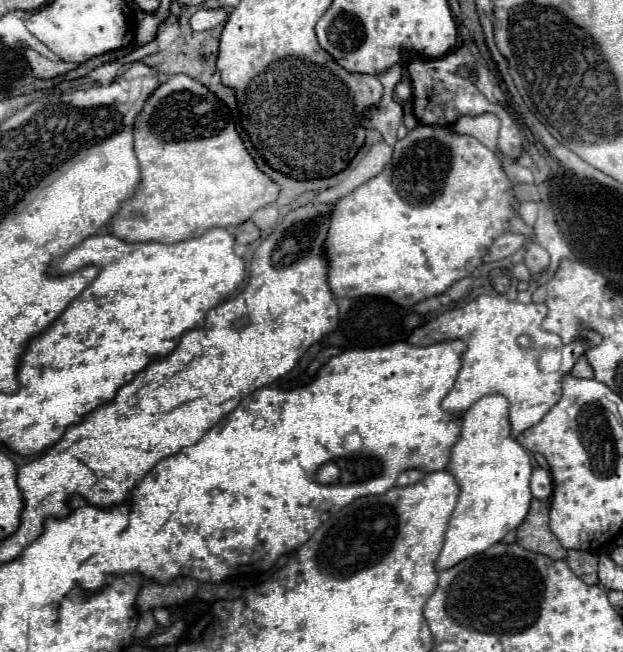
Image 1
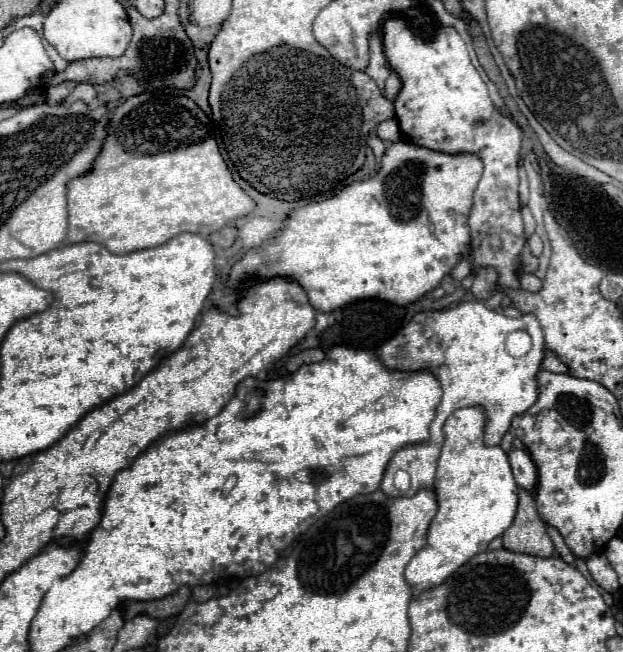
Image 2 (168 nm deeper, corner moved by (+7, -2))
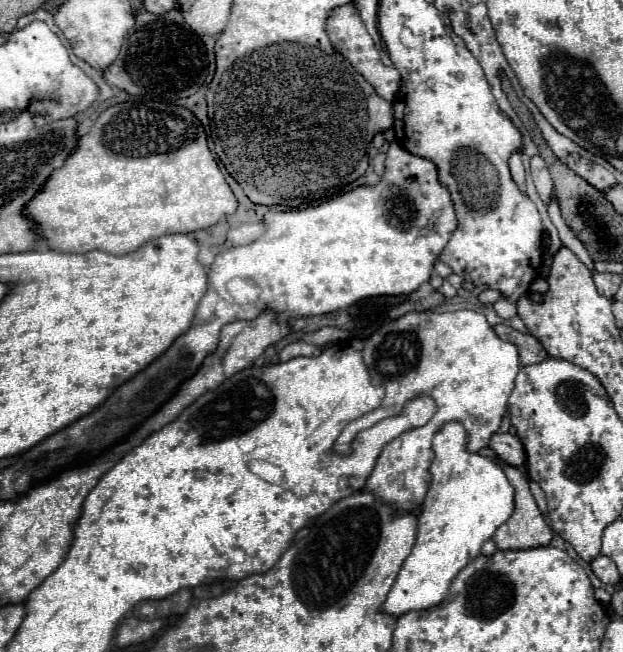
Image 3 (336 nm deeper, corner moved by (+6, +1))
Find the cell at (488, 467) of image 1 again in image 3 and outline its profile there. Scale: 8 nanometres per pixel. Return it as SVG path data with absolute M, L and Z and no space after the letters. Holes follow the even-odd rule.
M459 421L445 423L433 437L433 481L419 513L417 541L383 605L383 611L395 617L441 603L455 575L481 553L483 543L513 515L513 487L503 467L491 457L469 453L467 443L469 433Z

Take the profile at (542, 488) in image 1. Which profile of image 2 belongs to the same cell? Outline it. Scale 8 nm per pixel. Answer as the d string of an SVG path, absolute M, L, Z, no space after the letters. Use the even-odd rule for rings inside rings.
M510 448L506 454L508 454L510 466L512 466L512 474L516 478L516 484L520 488L534 490L534 486L536 486L536 466L534 466L532 458L528 456L528 452L518 450L518 448Z

